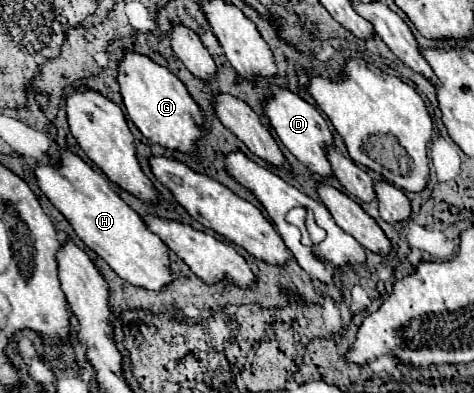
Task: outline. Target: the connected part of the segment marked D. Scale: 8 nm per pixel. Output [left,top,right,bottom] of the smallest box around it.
[264,87,334,177]

